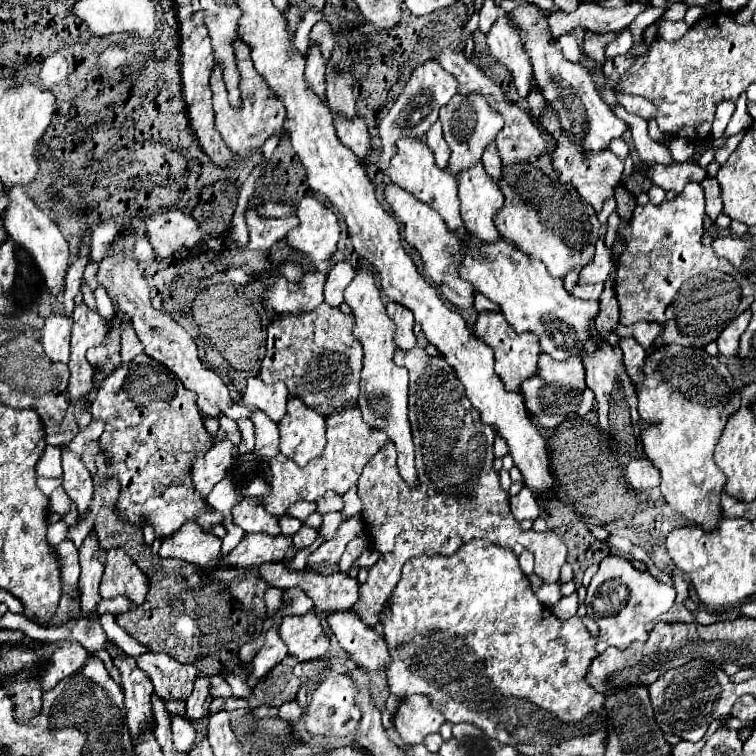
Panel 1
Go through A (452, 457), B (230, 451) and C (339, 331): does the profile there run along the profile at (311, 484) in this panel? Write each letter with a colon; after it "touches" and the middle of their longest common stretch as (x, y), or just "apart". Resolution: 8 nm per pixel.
A: touches (370, 459)
B: apart
C: touches (339, 409)

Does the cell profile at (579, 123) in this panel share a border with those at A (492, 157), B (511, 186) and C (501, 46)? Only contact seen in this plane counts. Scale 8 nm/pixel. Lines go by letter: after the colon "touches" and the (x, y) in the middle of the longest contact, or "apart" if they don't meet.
A: apart
B: apart
C: touches (522, 46)

